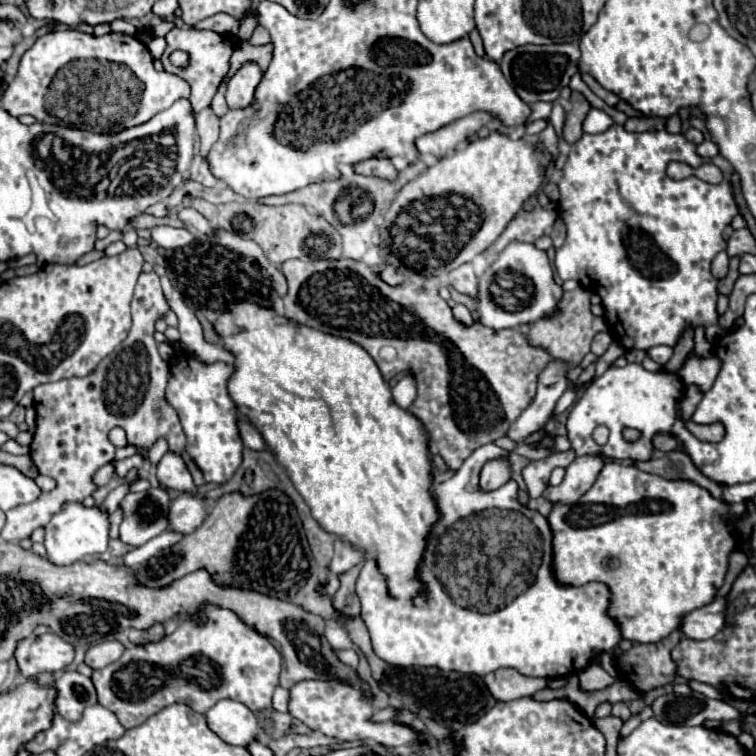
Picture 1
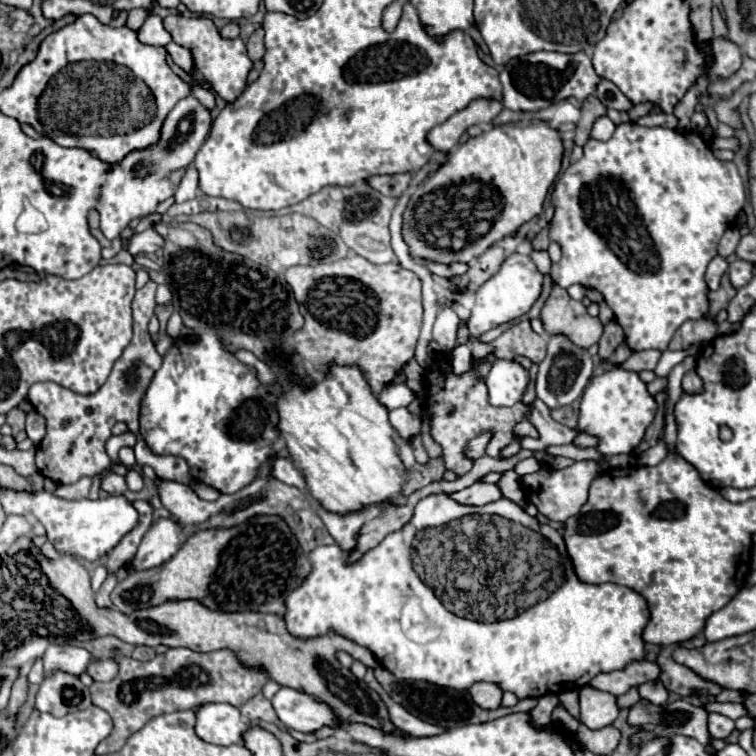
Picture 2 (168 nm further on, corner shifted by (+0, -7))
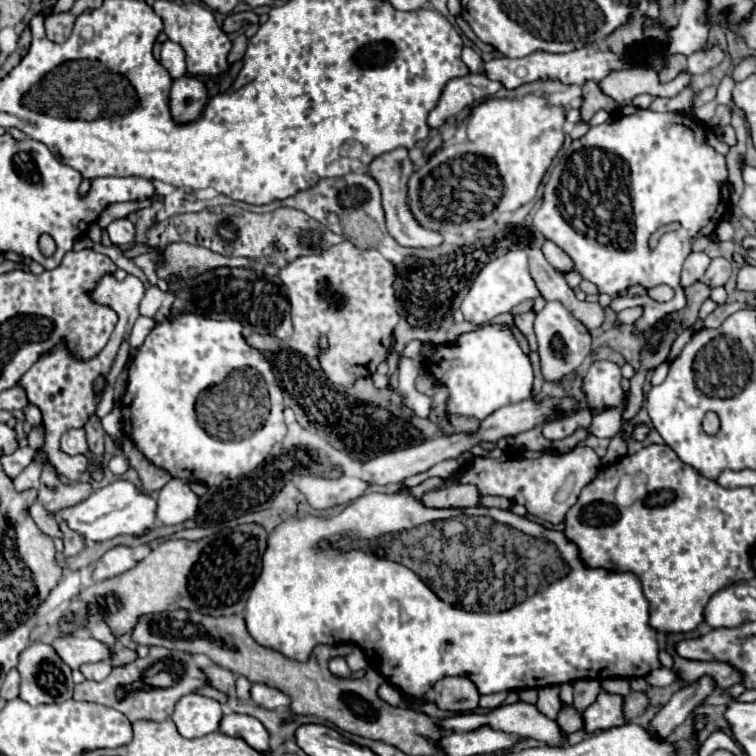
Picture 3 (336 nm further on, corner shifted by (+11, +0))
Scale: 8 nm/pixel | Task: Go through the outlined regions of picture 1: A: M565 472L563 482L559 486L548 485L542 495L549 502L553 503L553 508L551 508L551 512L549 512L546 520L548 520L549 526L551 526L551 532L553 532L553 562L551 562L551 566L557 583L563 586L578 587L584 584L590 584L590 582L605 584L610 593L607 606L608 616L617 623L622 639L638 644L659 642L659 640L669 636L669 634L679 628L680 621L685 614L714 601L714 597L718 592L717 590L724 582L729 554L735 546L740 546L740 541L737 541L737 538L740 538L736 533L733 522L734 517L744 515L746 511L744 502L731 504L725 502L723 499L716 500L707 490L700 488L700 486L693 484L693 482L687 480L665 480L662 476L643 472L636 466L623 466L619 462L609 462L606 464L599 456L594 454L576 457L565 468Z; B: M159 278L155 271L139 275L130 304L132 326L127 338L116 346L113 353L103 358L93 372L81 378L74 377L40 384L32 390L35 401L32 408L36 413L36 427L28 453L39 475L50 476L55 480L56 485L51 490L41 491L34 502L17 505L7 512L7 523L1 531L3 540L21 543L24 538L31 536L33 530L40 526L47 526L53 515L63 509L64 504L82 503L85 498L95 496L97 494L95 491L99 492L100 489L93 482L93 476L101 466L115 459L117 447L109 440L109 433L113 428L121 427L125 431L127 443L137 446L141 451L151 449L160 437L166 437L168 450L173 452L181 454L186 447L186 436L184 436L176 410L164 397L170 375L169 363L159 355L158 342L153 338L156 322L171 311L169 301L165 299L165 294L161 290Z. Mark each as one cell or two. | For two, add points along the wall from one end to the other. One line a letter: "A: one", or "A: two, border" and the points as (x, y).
A: two, border (605, 463), (598, 473), (596, 480), (576, 500), (570, 503), (553, 503)
B: one

